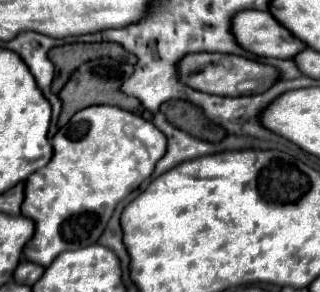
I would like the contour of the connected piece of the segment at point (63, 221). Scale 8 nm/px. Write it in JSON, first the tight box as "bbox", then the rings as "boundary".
{"bbox":[22,106,166,268],"boundary":[[[88,106],[52,138],[52,160],[28,176],[22,216],[34,220],[36,232],[24,246],[28,262],[48,268],[66,250],[96,244],[116,204],[134,192],[166,154],[166,136],[148,120],[116,106]]]}

